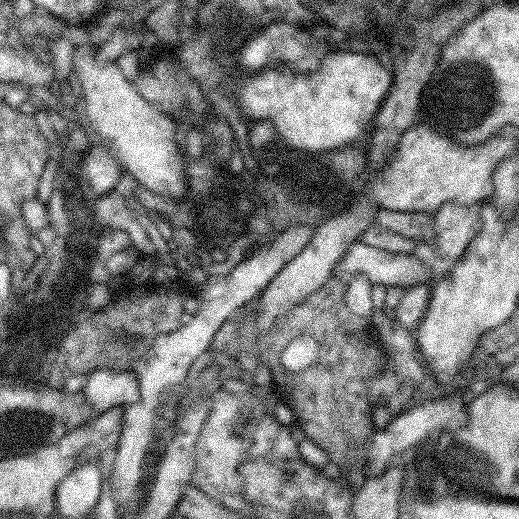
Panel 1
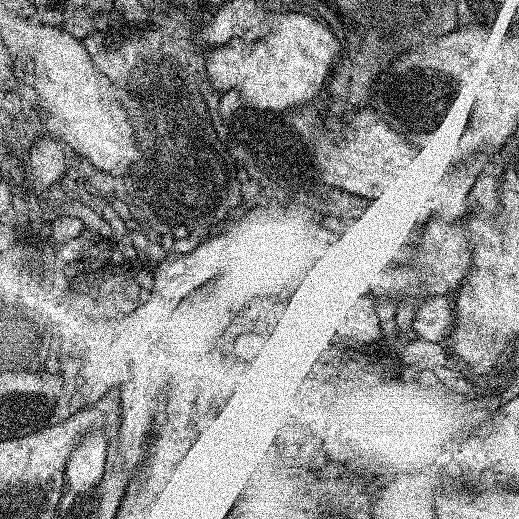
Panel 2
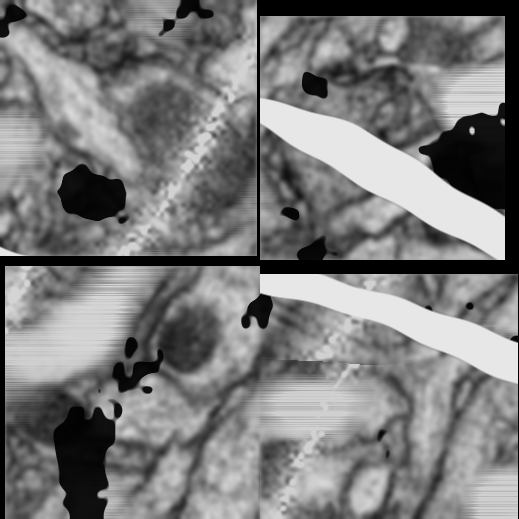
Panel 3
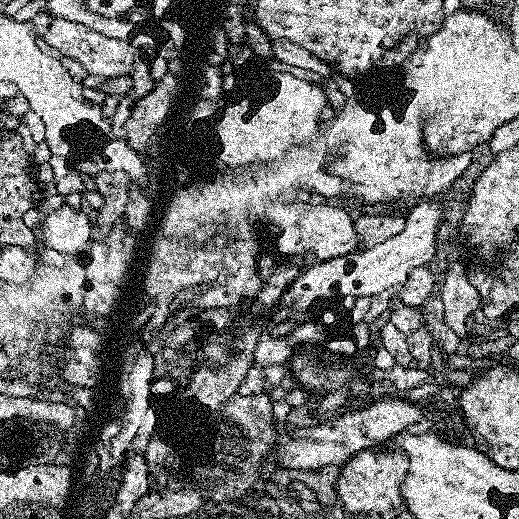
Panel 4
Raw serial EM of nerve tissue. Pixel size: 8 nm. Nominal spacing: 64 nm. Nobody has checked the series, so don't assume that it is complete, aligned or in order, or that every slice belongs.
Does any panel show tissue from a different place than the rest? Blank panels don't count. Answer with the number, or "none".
none

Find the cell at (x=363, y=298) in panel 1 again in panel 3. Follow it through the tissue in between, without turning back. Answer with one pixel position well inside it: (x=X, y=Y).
(x=332, y=51)

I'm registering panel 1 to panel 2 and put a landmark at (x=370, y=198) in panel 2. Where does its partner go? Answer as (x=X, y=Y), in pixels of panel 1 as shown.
(x=411, y=212)

